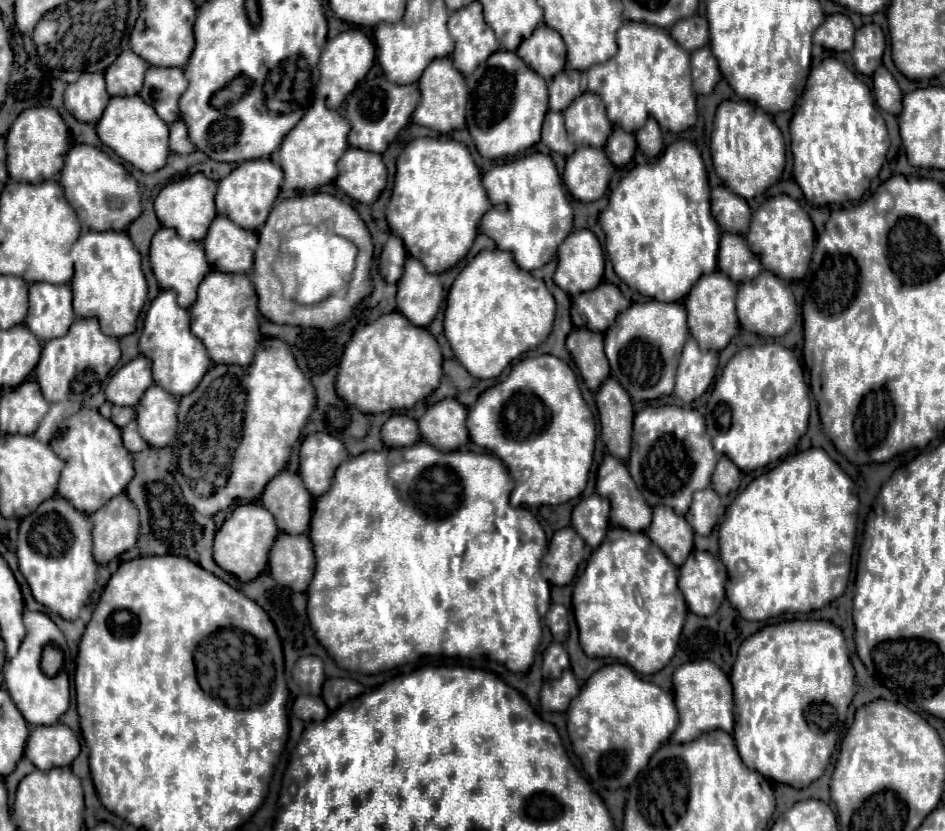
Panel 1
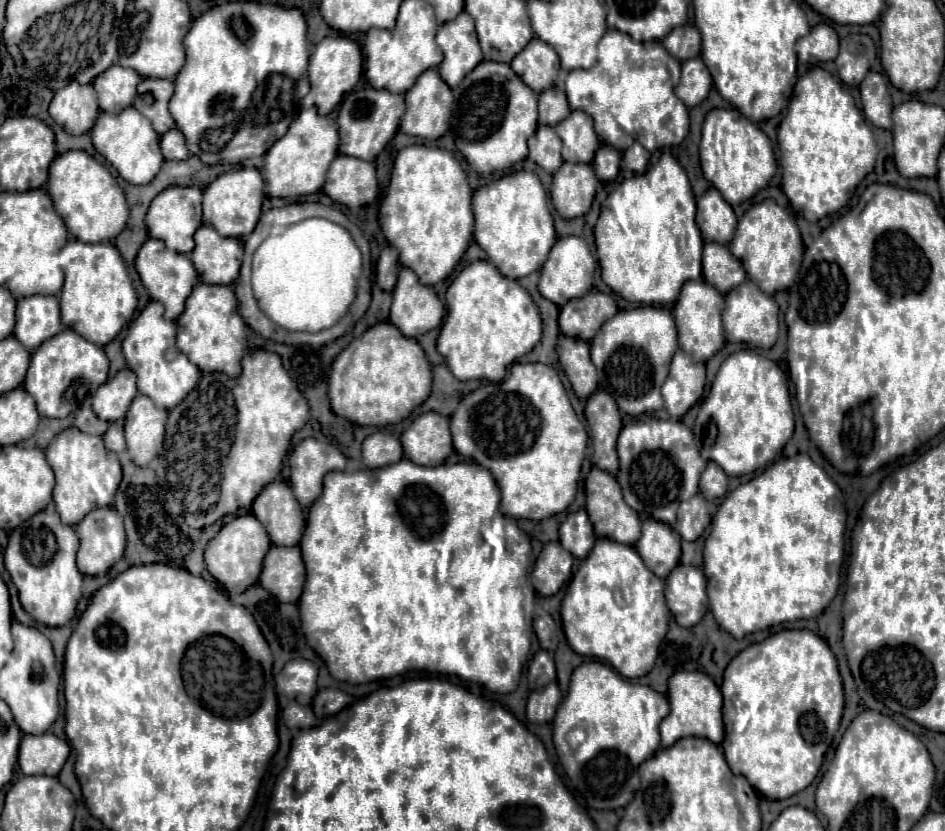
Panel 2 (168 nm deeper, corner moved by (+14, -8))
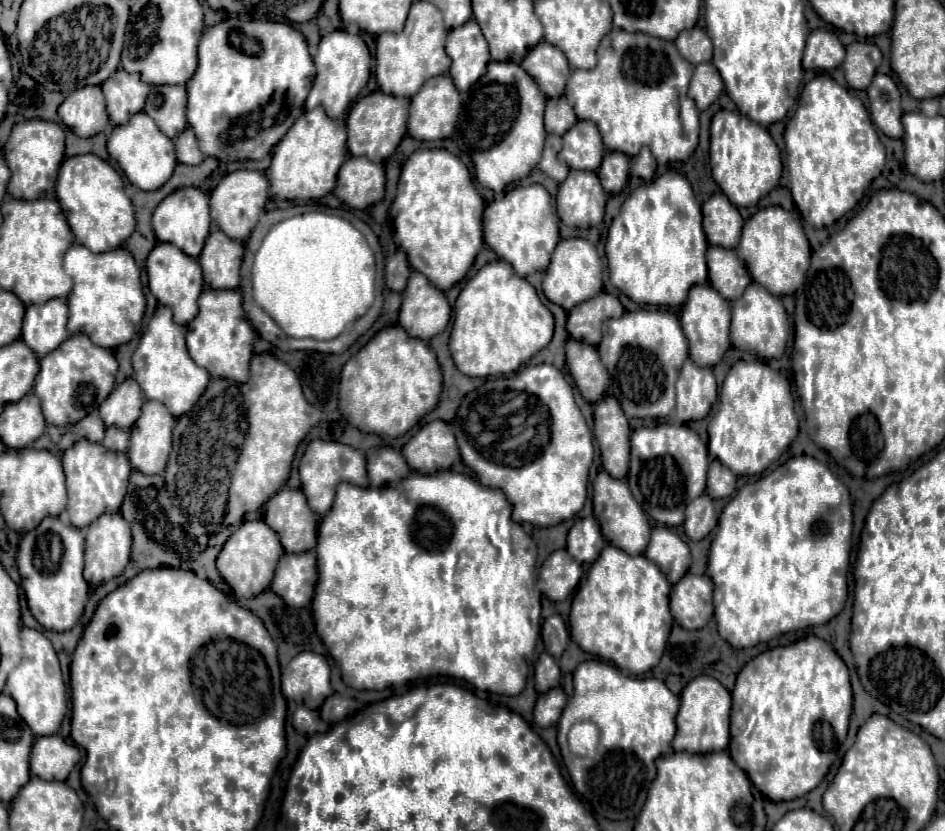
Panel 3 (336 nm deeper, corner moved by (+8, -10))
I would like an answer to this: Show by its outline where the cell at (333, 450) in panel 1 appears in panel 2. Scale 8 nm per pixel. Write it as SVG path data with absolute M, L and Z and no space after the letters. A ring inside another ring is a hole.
M316 438L302 440L290 454L290 486L296 500L308 508L322 494L324 474L346 466L348 458L336 446L318 442Z

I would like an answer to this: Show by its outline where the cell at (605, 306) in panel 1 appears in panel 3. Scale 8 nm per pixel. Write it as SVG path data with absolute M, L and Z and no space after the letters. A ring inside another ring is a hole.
M600 292L596 298L590 298L568 312L566 328L572 338L596 346L602 338L602 324L610 318L620 318L622 314L624 308L620 300L612 294Z

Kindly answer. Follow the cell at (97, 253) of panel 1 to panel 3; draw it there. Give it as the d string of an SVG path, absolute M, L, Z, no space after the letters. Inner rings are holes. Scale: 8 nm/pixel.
M72 244L64 254L64 270L74 280L74 288L68 296L68 330L72 334L88 334L88 338L92 338L96 346L104 348L116 348L130 342L146 308L140 270L132 254L128 254L128 250L124 248L94 254L82 244Z

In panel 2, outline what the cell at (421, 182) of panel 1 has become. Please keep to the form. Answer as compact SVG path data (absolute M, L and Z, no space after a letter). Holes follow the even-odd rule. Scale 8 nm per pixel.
M420 144L402 148L394 160L390 186L380 204L378 220L388 242L394 248L398 248L402 266L412 268L416 276L422 280L422 284L426 286L434 286L436 282L444 280L464 256L472 240L472 226L474 226L472 190L468 186L466 172L462 170L460 162L452 156L452 152L442 150L442 148L428 148Z

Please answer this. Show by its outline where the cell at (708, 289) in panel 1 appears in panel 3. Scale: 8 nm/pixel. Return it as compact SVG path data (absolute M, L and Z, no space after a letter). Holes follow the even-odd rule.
M710 284L694 286L690 290L690 294L682 306L680 324L682 324L682 330L690 344L690 358L700 368L718 364L722 360L724 352L730 348L730 338L728 338L730 302L726 298L720 298L720 294L716 294L716 290L712 290Z

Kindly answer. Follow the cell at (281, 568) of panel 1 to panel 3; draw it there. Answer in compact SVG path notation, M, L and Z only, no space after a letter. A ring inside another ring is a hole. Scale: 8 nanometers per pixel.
M316 552L284 554L278 562L274 580L270 588L288 604L304 608L312 602L314 584L316 584Z

